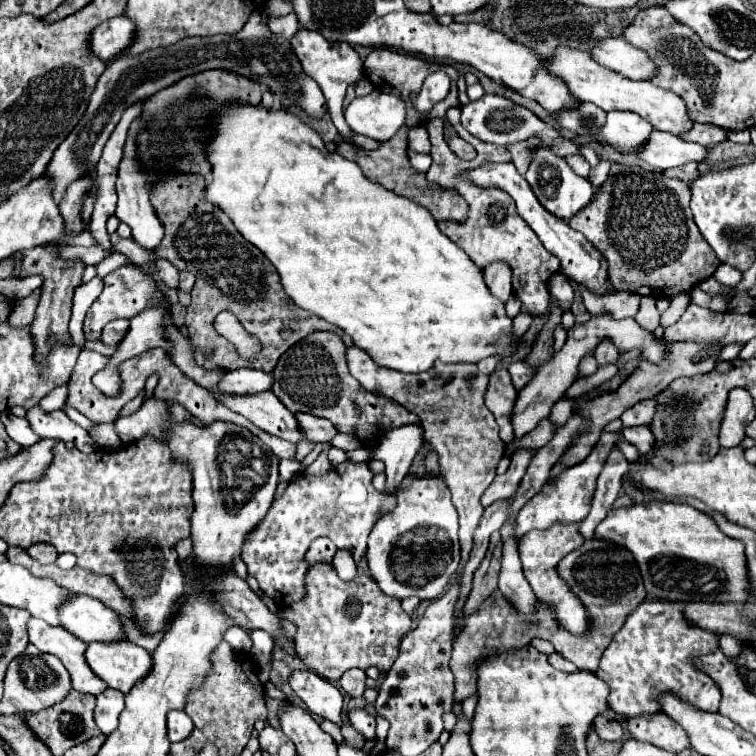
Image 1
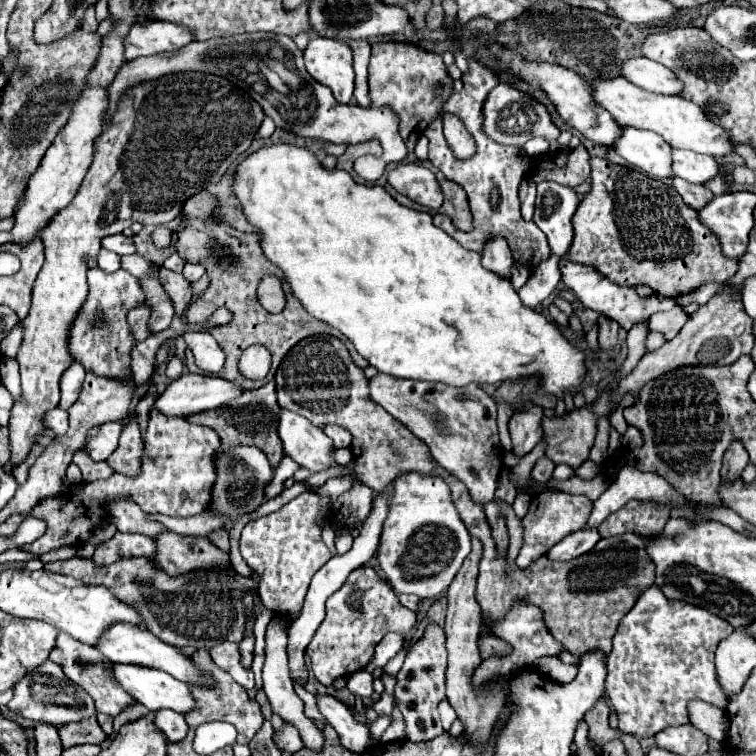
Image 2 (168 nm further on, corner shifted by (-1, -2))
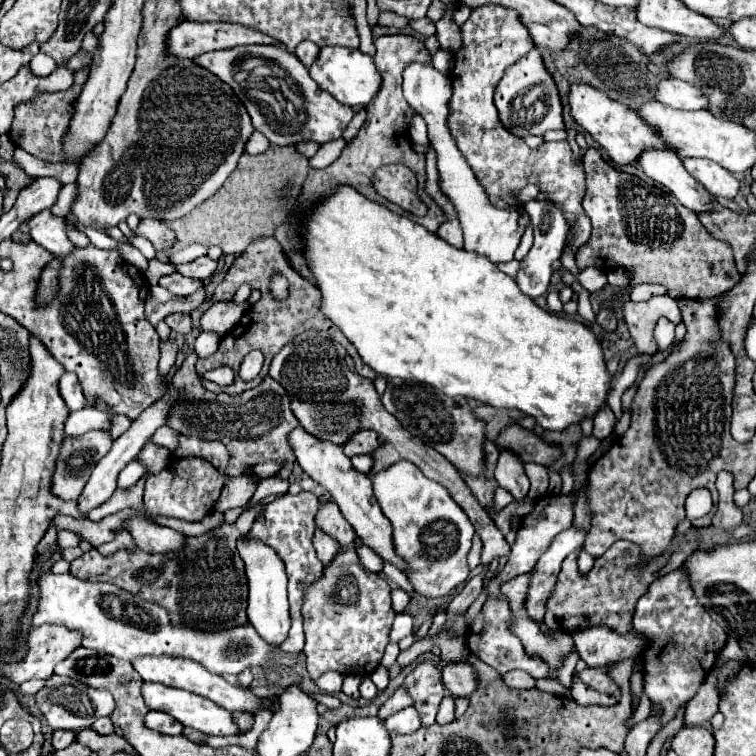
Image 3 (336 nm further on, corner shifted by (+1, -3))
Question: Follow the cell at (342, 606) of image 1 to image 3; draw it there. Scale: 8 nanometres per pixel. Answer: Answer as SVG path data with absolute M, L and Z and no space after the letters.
M334 501L324 503L314 519L316 527L340 543L338 555L324 569L324 575L304 591L304 633L306 633L306 665L316 681L322 673L338 671L344 675L370 675L384 655L390 641L390 627L396 611L392 611L390 585L380 575L366 571L358 559L354 529L342 517Z

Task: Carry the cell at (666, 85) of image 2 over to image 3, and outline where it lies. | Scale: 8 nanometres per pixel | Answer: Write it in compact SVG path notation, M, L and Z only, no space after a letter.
M674 77L660 79L656 87L656 99L668 107L682 109L682 111L708 109L708 97L704 97L698 87L692 87Z

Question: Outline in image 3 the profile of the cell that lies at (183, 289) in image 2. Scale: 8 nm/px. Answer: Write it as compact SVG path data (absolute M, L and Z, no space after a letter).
M166 275L160 279L160 285L164 289L168 289L170 293L178 295L178 297L188 297L192 293L196 293L198 289L202 289L202 281L198 279L188 279L188 277L176 277L176 275Z

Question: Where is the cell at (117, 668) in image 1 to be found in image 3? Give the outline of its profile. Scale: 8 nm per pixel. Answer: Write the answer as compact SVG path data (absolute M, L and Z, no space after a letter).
M144 683L144 699L148 703L150 709L158 709L164 711L168 715L172 715L178 723L182 723L184 727L192 727L204 735L216 735L216 737L226 737L226 735L242 735L240 727L234 723L234 715L226 709L222 709L220 705L216 705L214 701L188 693L184 689L172 689L172 687L162 687L160 683Z

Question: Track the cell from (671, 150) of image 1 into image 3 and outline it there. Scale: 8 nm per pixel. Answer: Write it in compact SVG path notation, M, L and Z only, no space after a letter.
M682 159L688 173L698 179L712 195L734 199L740 189L740 181L718 163L712 163L710 159Z

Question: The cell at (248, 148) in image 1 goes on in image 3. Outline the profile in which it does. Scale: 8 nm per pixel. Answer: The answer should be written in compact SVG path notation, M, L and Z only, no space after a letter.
M338 187L324 203L320 203L312 213L306 215L302 223L302 237L304 237L304 257L308 259L308 267L316 279L316 285L322 293L322 313L332 319L332 323L348 337L348 341L358 349L362 361L372 367L376 373L392 379L416 379L420 383L432 385L438 391L446 393L448 397L466 397L466 399L476 399L480 403L492 405L496 409L518 409L524 415L530 415L536 419L536 423L542 429L548 431L564 431L572 423L582 423L584 419L594 419L594 415L606 407L608 393L612 389L612 375L606 369L604 353L600 347L600 341L596 335L580 321L576 319L566 319L560 315L552 315L544 309L540 309L534 299L528 299L516 285L512 277L502 273L492 261L482 259L482 255L474 255L472 251L456 249L448 245L444 239L438 235L426 231L422 225L412 223L406 217L400 217L392 211L388 211L384 205L378 205L364 195L360 195L352 187Z

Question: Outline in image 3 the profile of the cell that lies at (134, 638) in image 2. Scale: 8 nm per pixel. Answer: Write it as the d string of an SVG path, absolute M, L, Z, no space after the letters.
M140 657L136 661L132 661L134 669L142 675L144 681L148 683L162 683L166 687L176 687L176 689L186 689L190 693L202 695L212 699L214 703L218 703L220 707L228 709L228 711L238 711L238 713L250 713L256 715L256 711L270 711L276 713L276 705L272 701L272 697L258 697L252 693L252 689L242 689L236 685L230 685L226 679L222 679L220 675L212 675L208 673L200 663L194 663L190 659L182 659L182 657Z

